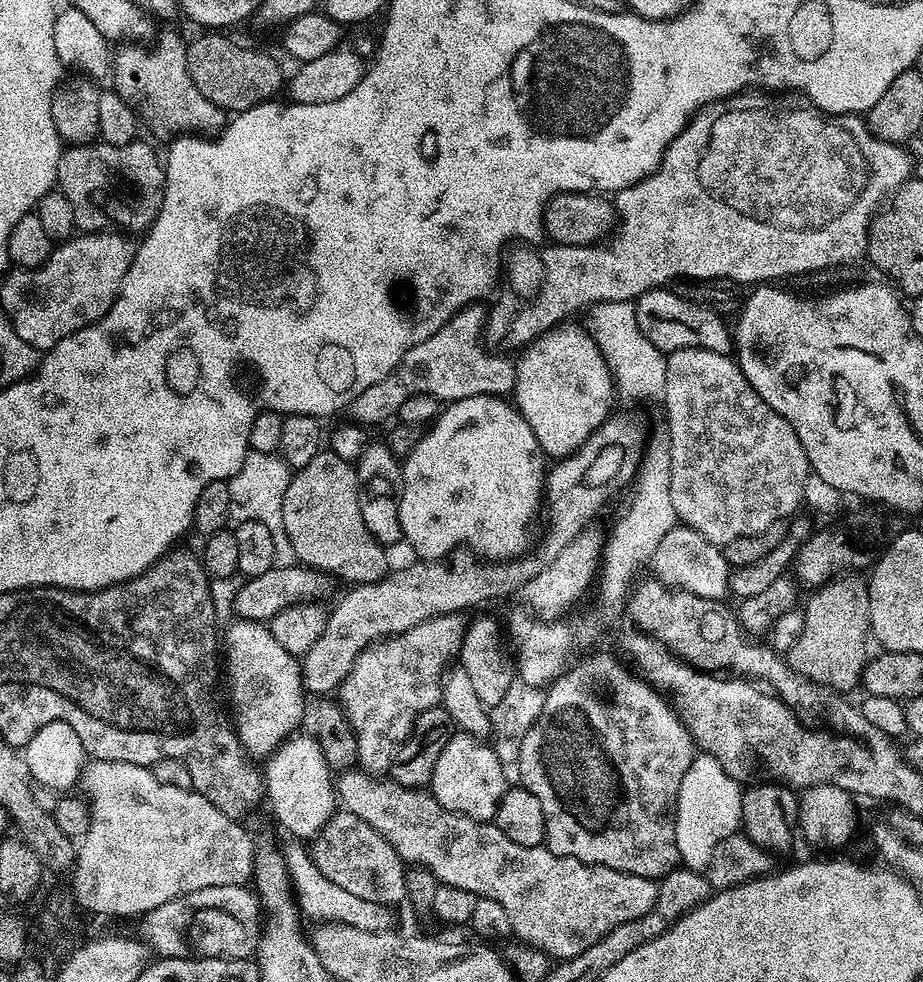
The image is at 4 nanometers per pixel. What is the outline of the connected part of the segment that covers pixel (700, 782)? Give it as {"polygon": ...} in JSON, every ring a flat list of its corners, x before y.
{"polygon":[[707,754,693,755,690,770,686,770,682,777,676,799,676,841,680,864,685,868,707,869,718,842,741,831,741,818,741,781,728,774,718,758]]}

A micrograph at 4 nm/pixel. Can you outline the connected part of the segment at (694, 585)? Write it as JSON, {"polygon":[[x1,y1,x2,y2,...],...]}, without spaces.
{"polygon":[[677,526,658,542,650,561,655,579,661,580,670,588,681,588,683,592,698,594,702,598,723,601,730,592,730,566,724,557,724,549,714,542,707,541,698,530]]}

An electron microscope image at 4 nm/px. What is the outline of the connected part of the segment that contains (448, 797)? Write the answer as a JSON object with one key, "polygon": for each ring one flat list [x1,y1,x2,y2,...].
{"polygon":[[456,730,446,742,434,766,430,791,432,797,446,810,454,810,466,818,492,822,496,819,500,799,506,791,504,772,506,766,498,758,491,743]]}

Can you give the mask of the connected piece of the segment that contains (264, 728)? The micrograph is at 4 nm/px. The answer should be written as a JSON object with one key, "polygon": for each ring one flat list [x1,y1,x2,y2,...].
{"polygon":[[237,619,235,622,229,623,226,629,228,629,228,633,226,633,225,636,223,633,222,644,223,647,224,644,228,647,228,684,232,687,232,708,230,704,230,716,234,721,236,737,240,740,240,745,243,746,244,751,248,753,249,757,257,758,256,756,261,756,261,758,267,758,276,751,278,745,284,743,289,736,293,735,293,733,299,729,296,727,302,724,304,720,304,710,306,707,306,699,304,700,304,696,306,697,306,689,304,687,304,680,301,676,301,661,297,659,297,657,289,654,289,652,279,644,278,638,274,638,272,631,263,623,254,620]]}

